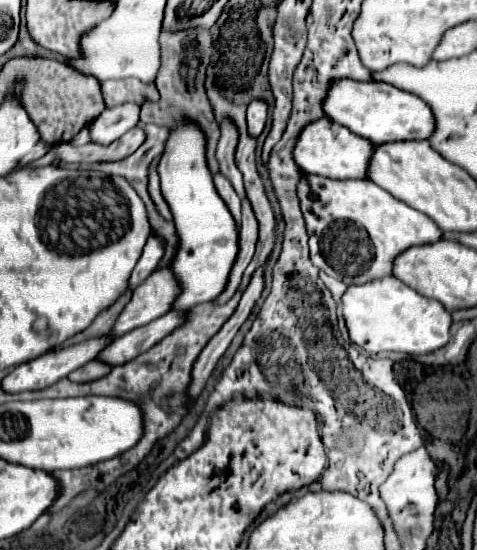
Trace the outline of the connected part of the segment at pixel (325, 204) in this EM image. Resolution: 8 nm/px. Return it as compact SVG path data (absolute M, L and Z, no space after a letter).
M302 174L296 194L310 236L312 264L346 284L362 284L384 274L390 276L392 258L400 250L442 238L442 230L426 214L412 210L368 180L332 180Z

